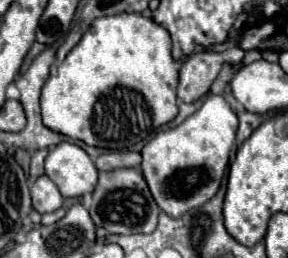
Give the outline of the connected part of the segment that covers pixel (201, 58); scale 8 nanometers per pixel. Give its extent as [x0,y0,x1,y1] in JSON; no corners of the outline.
[178,46,243,103]

